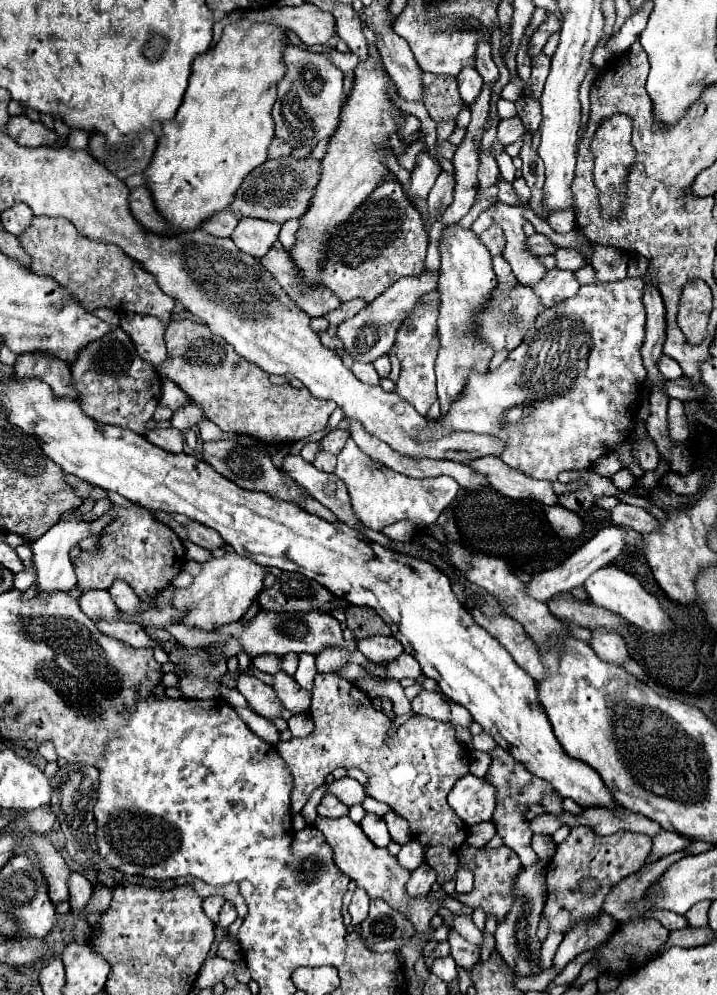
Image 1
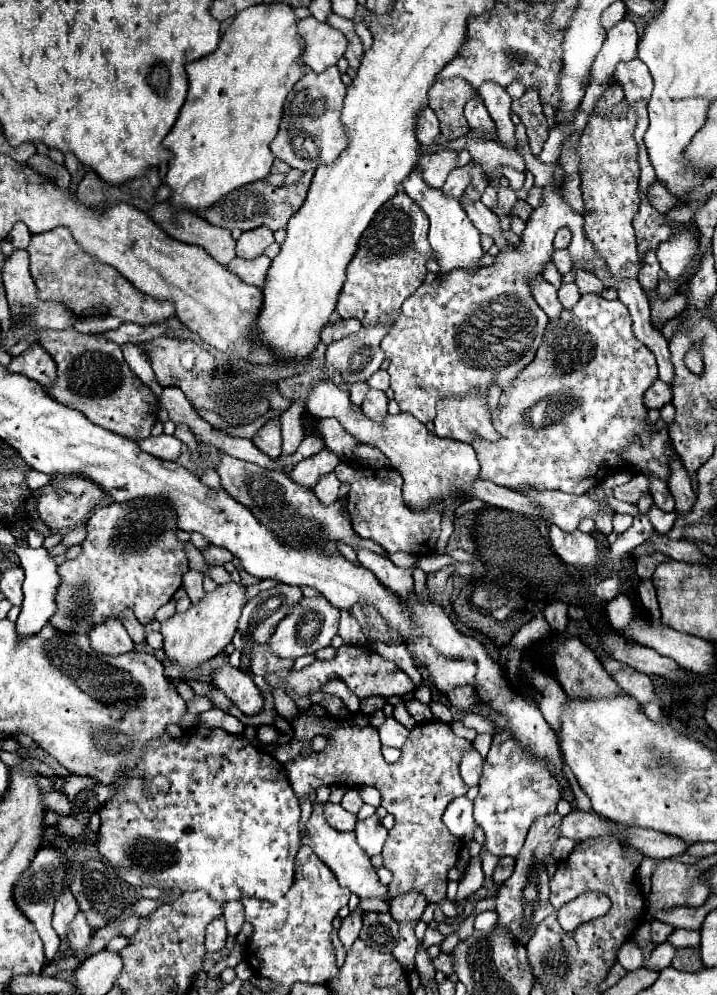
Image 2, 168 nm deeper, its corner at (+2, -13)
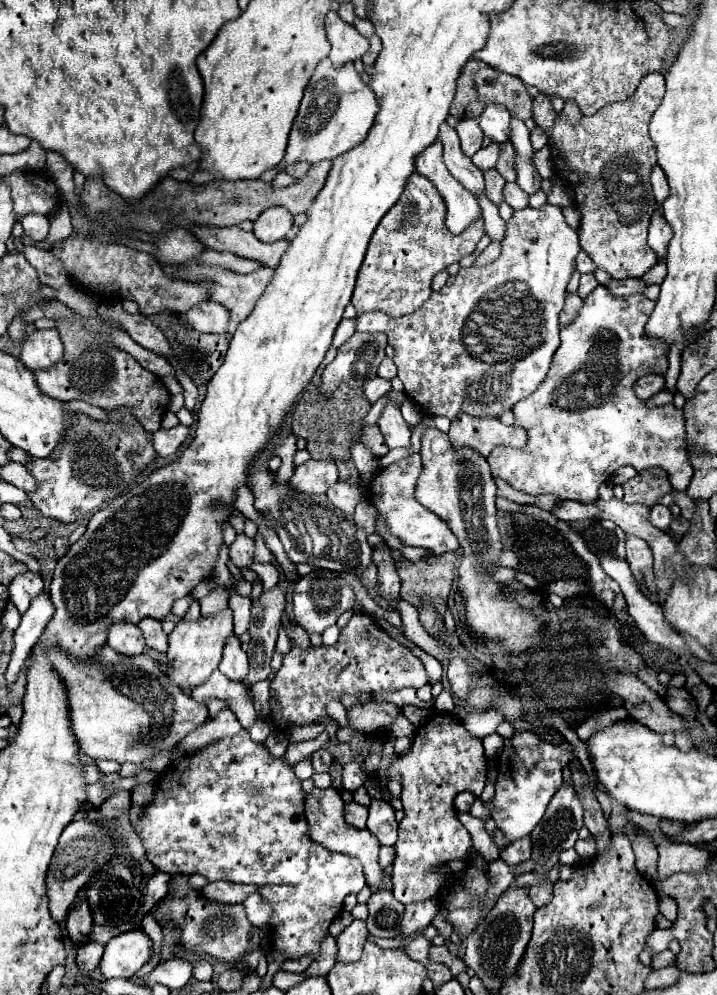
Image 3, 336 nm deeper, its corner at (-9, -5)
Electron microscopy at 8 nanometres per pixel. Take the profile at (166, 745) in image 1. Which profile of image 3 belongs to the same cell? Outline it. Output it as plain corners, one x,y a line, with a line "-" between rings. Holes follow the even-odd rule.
248,730
226,736
174,762
174,792
156,792
156,800
142,808
140,830
148,860
158,870
172,876
202,874
210,882
228,880
256,886
298,884
308,868
306,860
312,846
300,780
282,758
270,756
264,744
252,742

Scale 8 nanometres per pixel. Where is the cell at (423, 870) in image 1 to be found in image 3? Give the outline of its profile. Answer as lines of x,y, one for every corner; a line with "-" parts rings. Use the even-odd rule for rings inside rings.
424,900
424,902
412,902
406,906
406,912
400,922
400,934
412,936
414,932
426,928
432,918
438,914
440,906
436,900

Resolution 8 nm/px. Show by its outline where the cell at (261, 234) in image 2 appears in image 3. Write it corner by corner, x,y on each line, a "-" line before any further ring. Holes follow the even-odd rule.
280,206
264,210
254,222
254,234
262,242
276,242
286,238
288,230
294,226
294,216

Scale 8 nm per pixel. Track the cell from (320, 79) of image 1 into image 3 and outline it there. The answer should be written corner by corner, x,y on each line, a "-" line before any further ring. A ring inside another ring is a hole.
324,58
304,90
298,116
290,130
286,156
276,168
282,172
288,164
300,160
308,164
334,160
336,156
358,146
368,136
368,130
372,128
376,114
378,114
376,94
364,84
360,74
354,70
354,64
348,62
342,68
334,68
330,58

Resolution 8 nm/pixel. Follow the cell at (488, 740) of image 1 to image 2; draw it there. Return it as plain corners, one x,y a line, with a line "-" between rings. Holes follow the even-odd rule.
477,734
477,738
473,740
473,746
485,758
489,748
491,748
491,742
493,742
493,734

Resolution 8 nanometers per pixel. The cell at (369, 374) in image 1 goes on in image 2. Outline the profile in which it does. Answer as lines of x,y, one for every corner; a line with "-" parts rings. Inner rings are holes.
369,388
369,392
367,392
361,408
363,408
363,412
369,418
373,418
375,422
381,422
385,418
385,414
387,414
387,396
385,396
385,392

